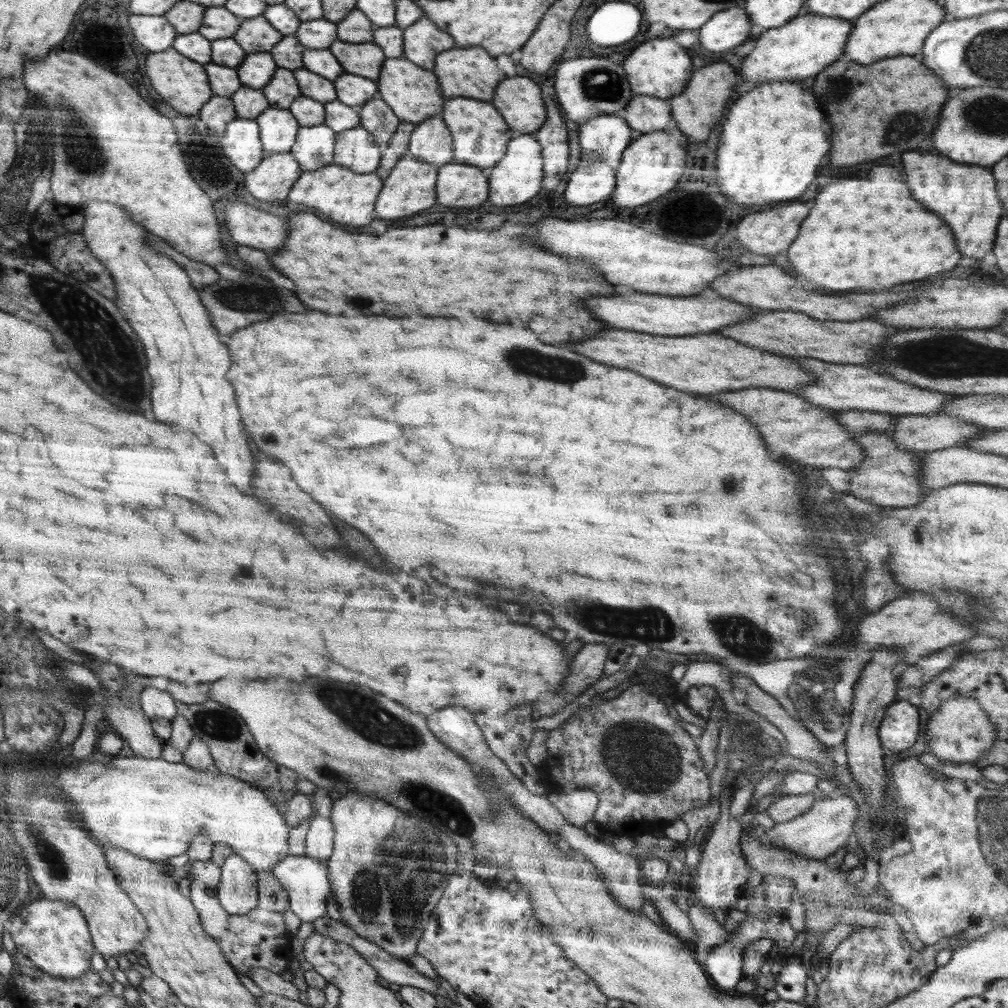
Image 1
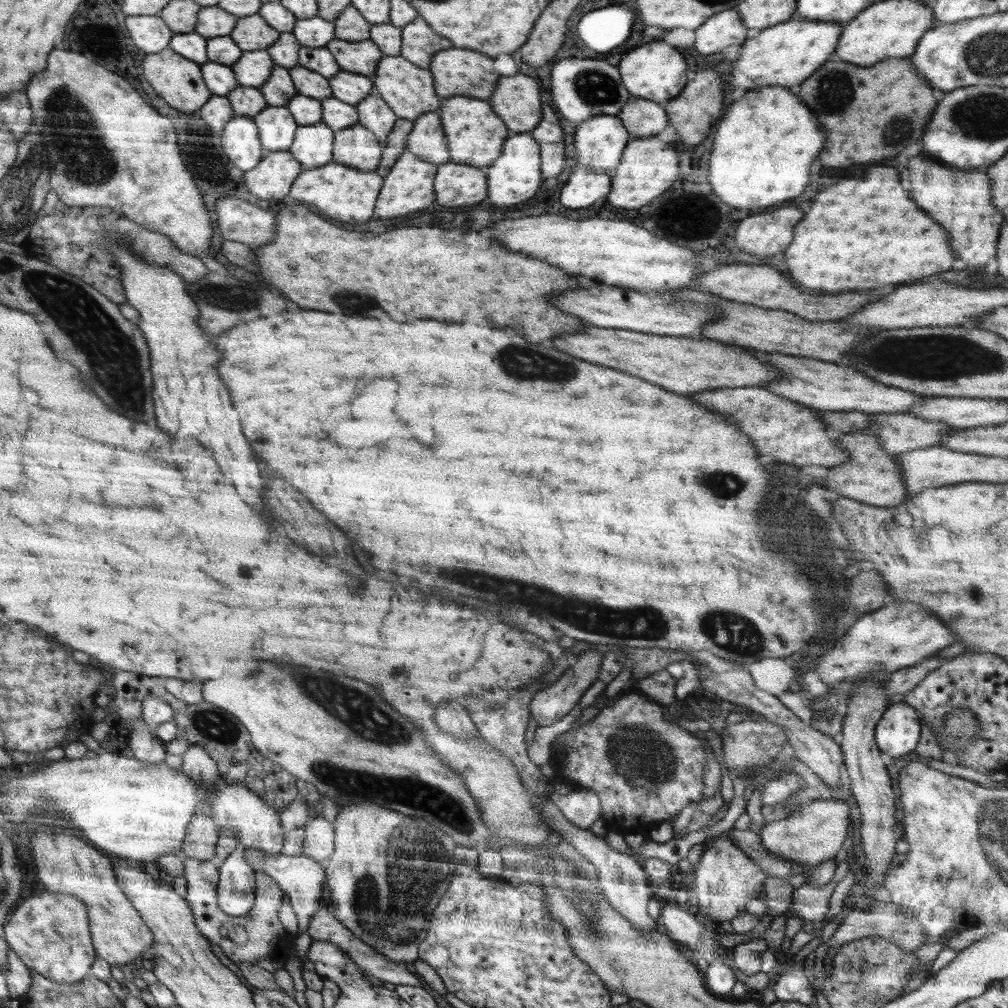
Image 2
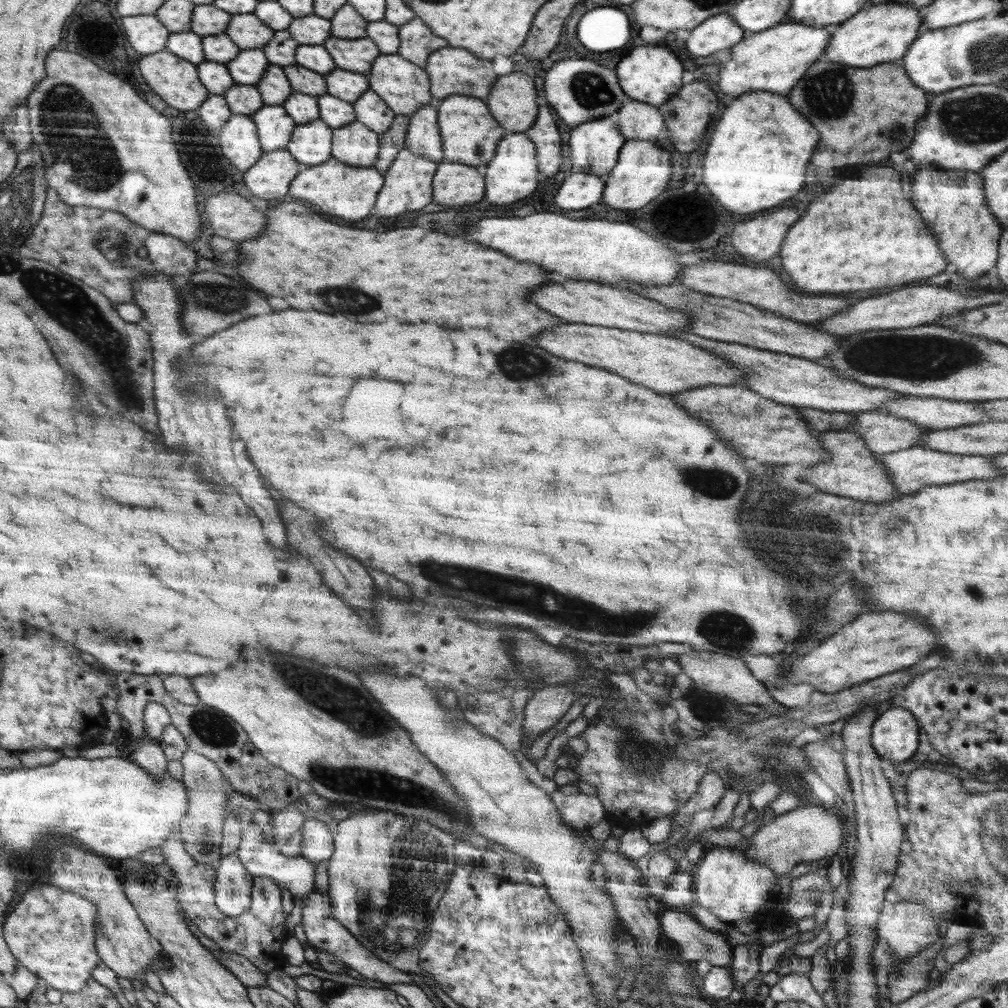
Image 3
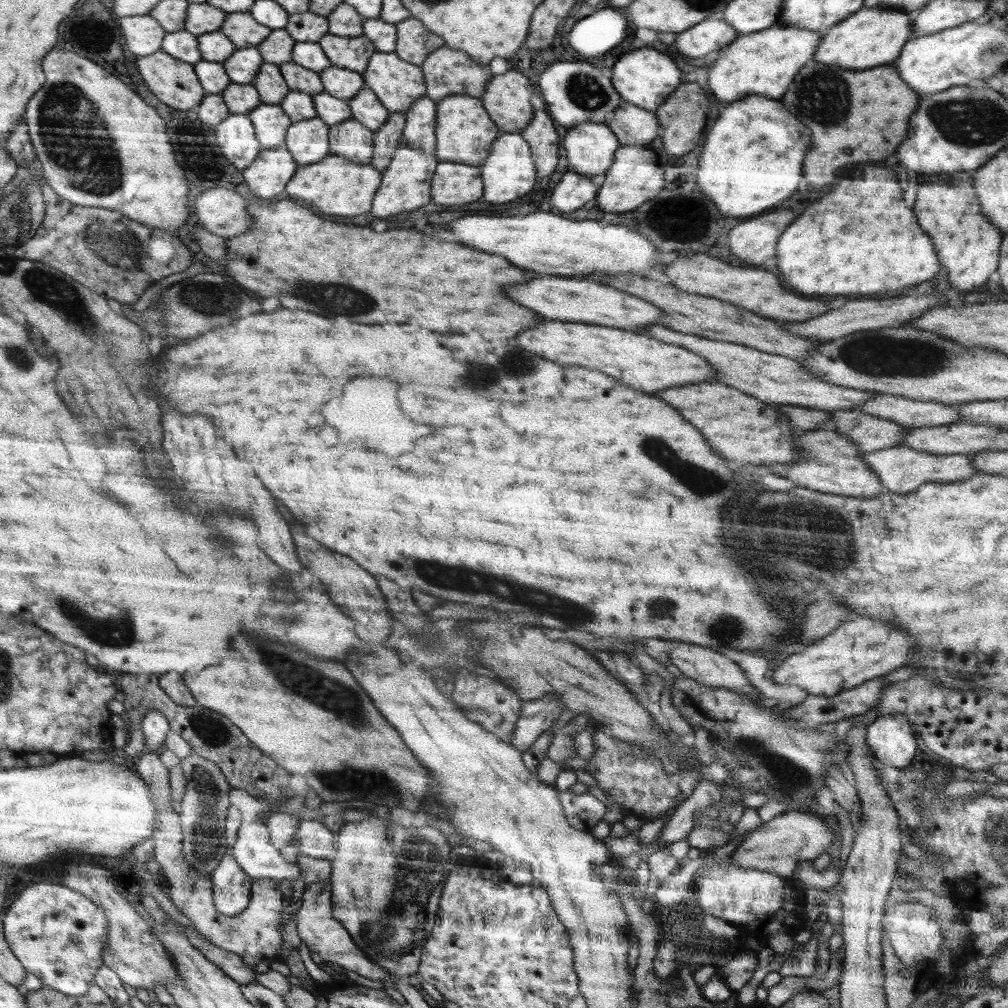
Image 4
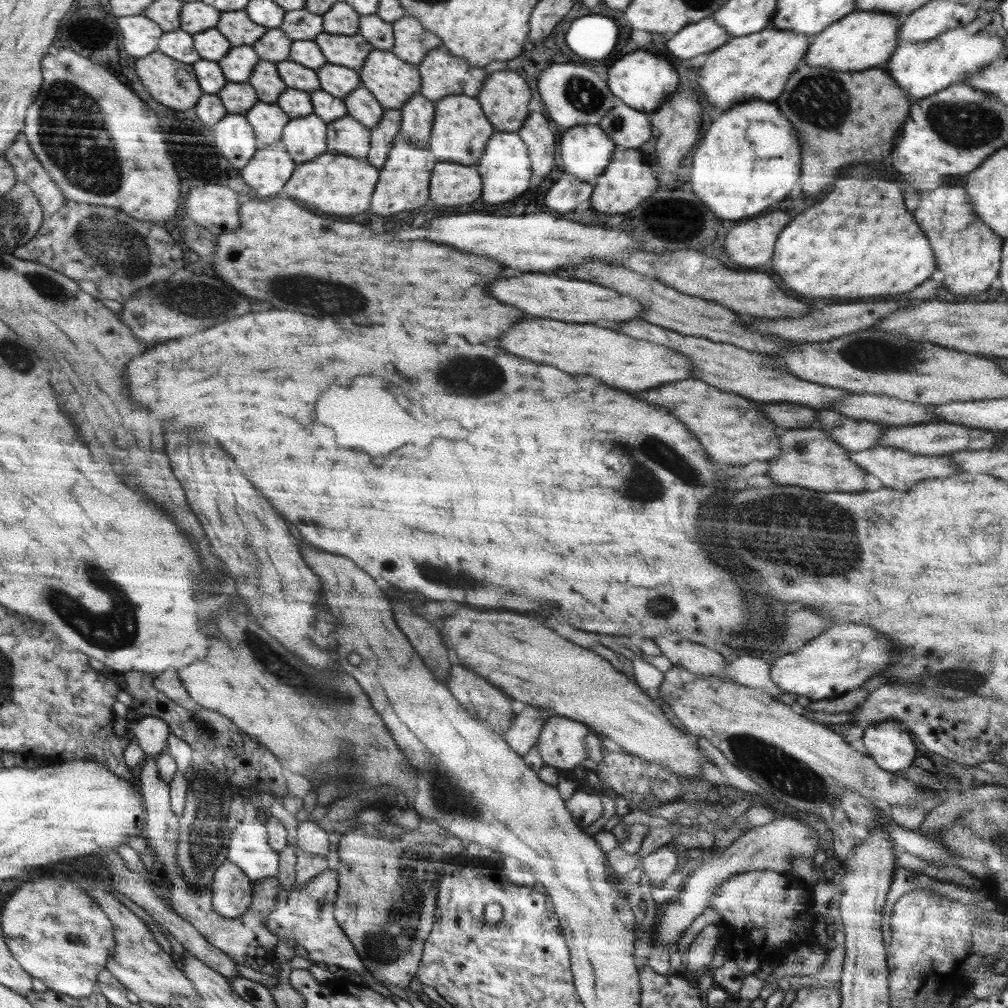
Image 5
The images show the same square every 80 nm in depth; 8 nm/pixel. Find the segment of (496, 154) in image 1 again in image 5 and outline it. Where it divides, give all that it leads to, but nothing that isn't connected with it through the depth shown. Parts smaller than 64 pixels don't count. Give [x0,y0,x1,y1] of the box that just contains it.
[428,96,494,164]

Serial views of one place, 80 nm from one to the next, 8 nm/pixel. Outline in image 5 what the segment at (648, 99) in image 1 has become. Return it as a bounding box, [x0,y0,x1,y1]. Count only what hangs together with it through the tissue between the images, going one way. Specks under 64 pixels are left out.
[598,103,656,149]

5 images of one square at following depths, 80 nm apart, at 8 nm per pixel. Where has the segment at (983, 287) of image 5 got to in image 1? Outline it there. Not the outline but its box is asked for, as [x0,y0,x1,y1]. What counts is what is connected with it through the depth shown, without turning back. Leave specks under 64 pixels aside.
[902,150,1004,258]

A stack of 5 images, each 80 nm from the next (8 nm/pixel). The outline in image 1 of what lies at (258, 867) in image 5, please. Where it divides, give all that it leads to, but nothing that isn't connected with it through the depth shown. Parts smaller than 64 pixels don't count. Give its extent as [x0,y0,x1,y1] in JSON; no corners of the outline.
[272,855,333,922]

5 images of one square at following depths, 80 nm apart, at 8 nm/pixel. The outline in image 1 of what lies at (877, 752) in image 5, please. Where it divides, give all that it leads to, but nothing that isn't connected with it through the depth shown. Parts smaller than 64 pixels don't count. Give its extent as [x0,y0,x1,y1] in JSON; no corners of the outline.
[879,700,921,753]

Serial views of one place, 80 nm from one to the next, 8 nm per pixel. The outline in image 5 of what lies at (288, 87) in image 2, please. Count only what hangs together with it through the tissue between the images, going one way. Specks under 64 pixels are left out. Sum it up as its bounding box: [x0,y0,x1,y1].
[247,60,287,103]

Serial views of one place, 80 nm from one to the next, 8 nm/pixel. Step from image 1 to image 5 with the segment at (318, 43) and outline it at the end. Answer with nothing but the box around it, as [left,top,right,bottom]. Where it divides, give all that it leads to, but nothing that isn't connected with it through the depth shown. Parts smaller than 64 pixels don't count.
[279,8,323,41]

